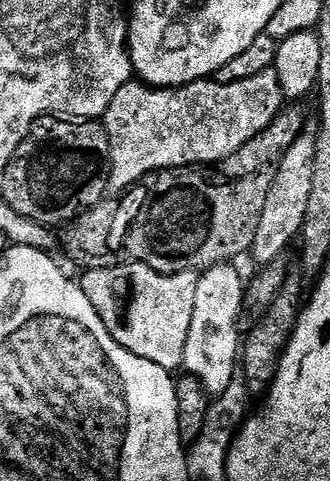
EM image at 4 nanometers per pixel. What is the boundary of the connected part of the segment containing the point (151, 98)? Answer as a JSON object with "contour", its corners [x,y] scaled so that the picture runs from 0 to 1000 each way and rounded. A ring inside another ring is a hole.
{"contour":[[[824,143],[773,152],[773,160],[748,160],[748,168],[600,168],[564,181],[455,181],[445,173],[394,168],[361,185],[361,193],[348,193],[312,241],[336,318],[330,397],[376,401],[461,356],[491,356],[509,347],[642,343],[676,335],[700,326],[700,318],[736,310],[736,301],[748,301],[748,293],[770,289],[800,264],[815,264],[855,220],[845,160]]]}

